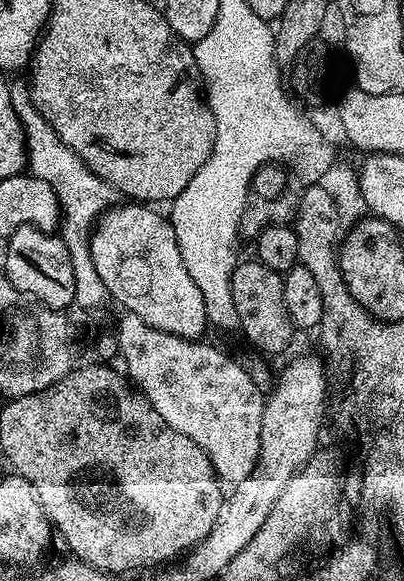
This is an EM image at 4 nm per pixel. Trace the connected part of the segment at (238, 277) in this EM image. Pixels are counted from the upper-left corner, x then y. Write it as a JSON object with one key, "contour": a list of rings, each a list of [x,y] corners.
{"contour":[[[257,259],[239,260],[232,270],[232,303],[236,303],[236,315],[240,315],[238,329],[262,353],[282,353],[296,336],[288,307],[284,307],[282,278],[283,274],[264,267]]]}

